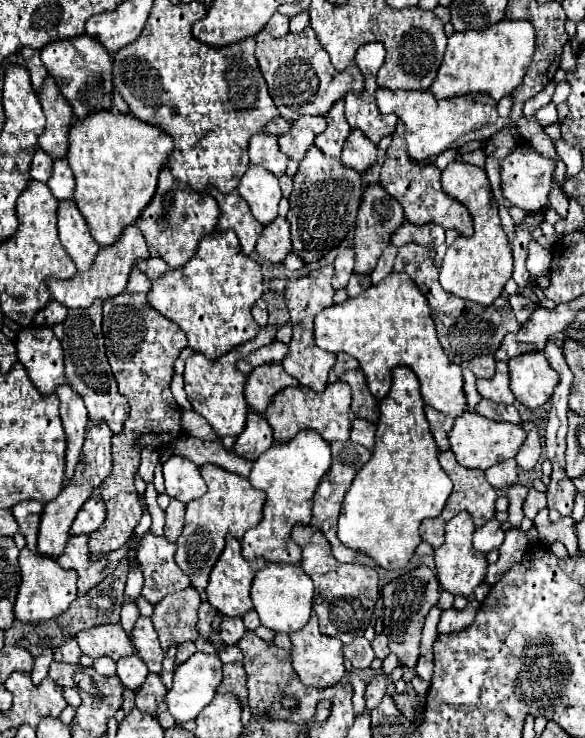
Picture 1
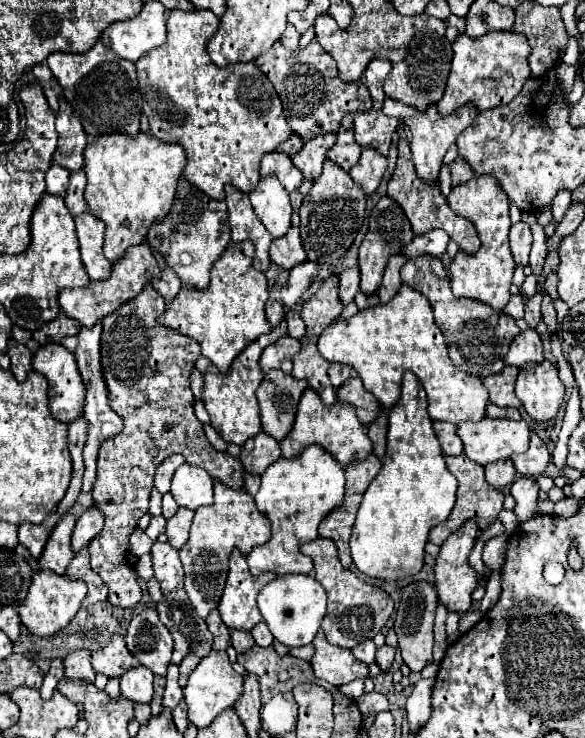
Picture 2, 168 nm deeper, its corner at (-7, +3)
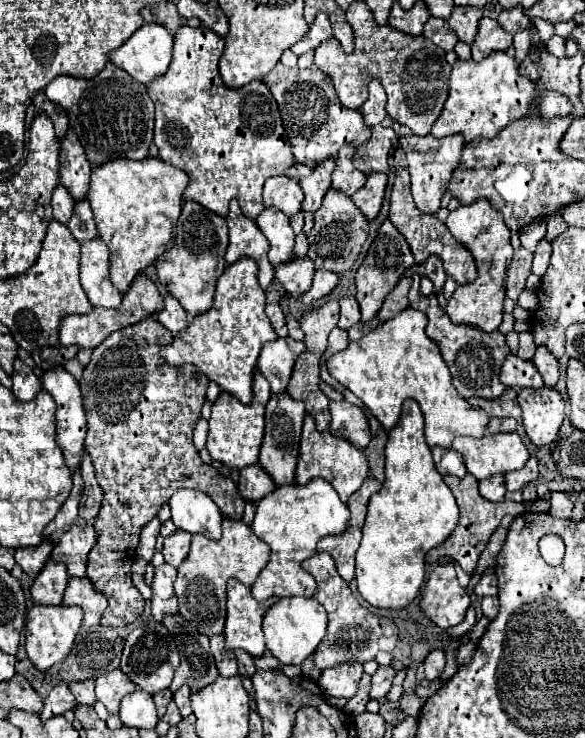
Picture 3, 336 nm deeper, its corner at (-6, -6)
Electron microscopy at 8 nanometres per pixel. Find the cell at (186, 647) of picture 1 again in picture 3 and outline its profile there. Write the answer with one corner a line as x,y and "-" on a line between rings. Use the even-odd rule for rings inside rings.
182,685
182,689
178,689
178,691
174,693
174,701
176,701
182,717
186,717
186,715
192,713
192,709
190,709
190,689
186,689
184,685

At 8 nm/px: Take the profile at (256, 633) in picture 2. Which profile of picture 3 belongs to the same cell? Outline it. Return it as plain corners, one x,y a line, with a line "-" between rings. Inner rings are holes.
266,649
266,653
262,657
256,657
256,667
258,669
278,669
280,667
280,661

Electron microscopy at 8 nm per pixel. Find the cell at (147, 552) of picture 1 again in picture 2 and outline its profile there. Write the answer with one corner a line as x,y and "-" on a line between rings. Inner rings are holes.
155,542
151,548
151,556
153,556
153,570
155,570
155,578
161,584
161,592
163,596
167,596
167,592
183,588
183,566
181,560
177,556
177,550
171,548
171,544
161,544

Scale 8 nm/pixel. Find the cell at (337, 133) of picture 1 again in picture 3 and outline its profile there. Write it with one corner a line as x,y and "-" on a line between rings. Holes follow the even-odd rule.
344,145
336,157
336,169
332,173
332,187
344,191
346,195
354,195
366,183
366,175
352,165
354,151
354,145

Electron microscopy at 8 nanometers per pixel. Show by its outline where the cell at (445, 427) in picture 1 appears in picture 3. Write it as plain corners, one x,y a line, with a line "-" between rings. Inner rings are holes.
434,447
432,449
432,457
434,457
434,465
438,469
440,475
456,475
462,477
462,455
454,449
444,449
444,447

